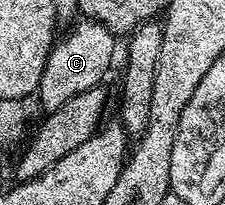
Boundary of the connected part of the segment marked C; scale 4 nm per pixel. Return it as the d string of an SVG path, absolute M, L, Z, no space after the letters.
M85 18L79 19L74 26L63 40L61 37L50 49L44 74L40 74L36 100L43 104L46 112L55 112L60 106L64 106L68 98L84 94L84 90L99 87L114 60L115 33L109 32L104 25L97 24L95 20Z

